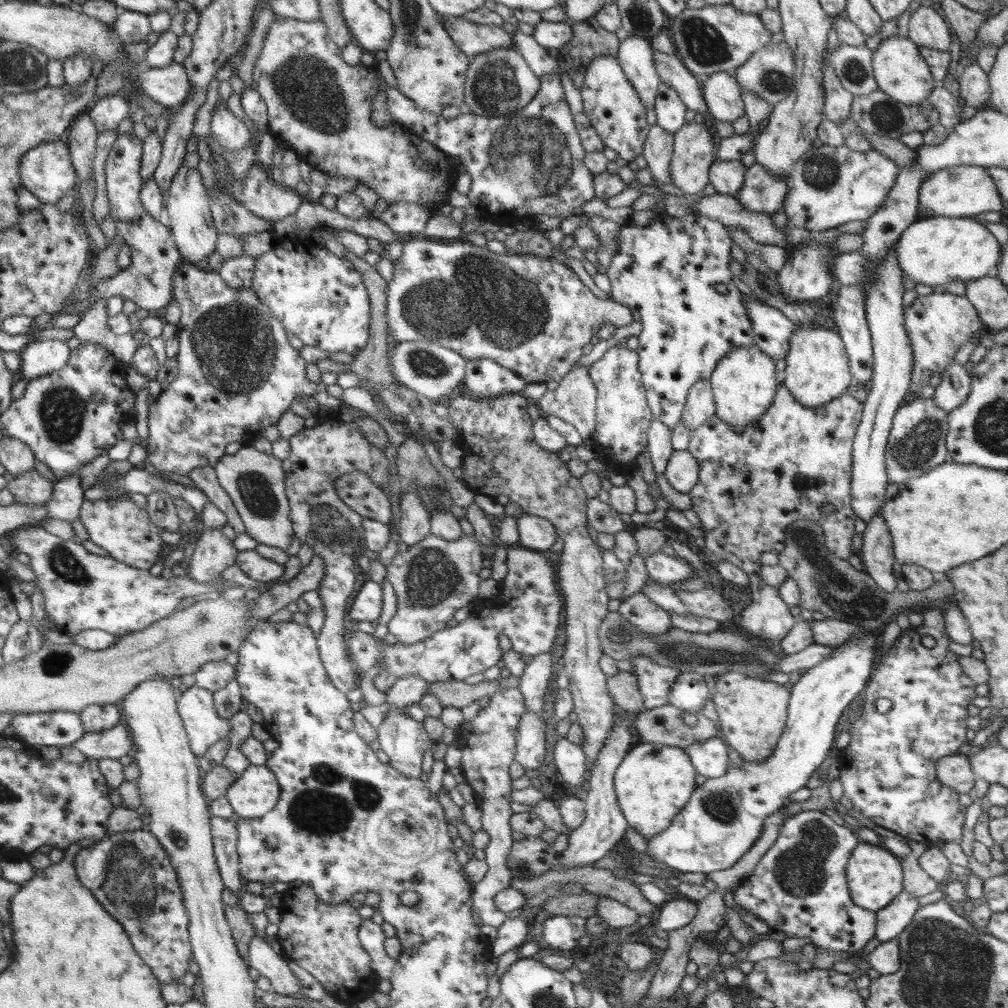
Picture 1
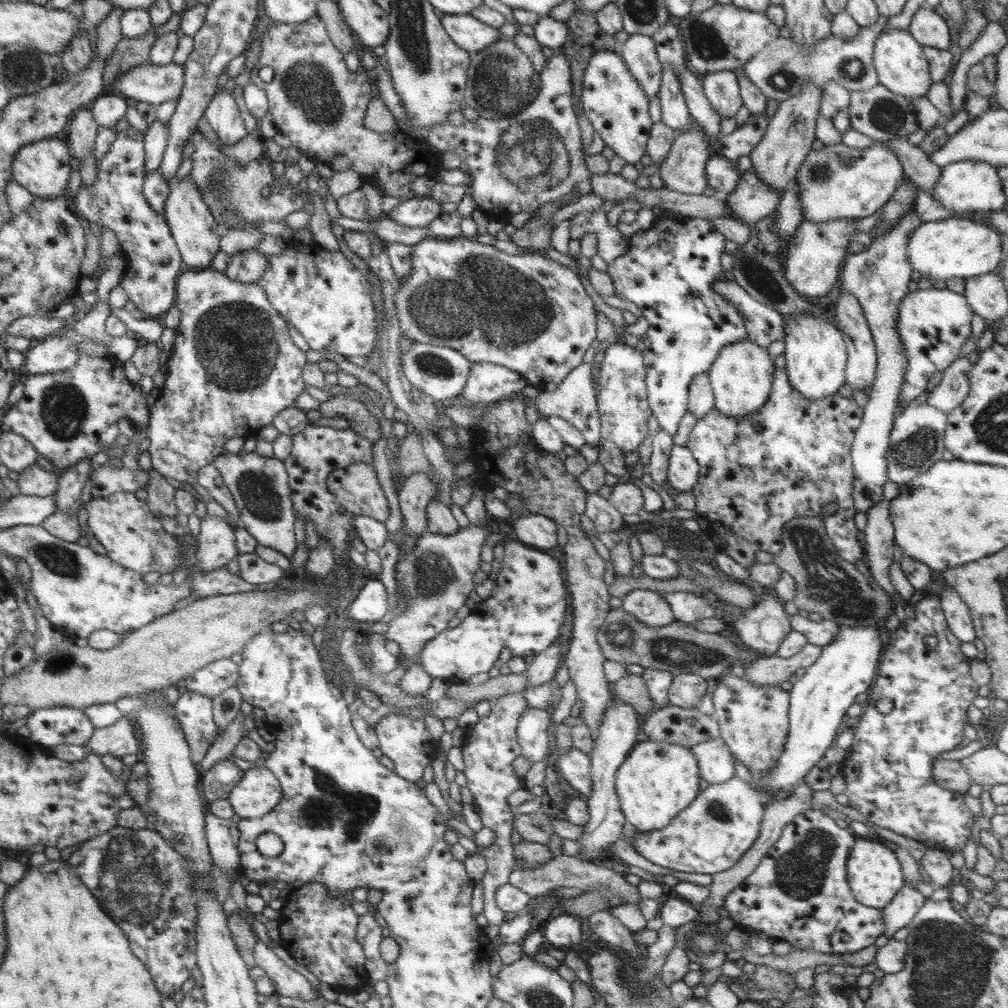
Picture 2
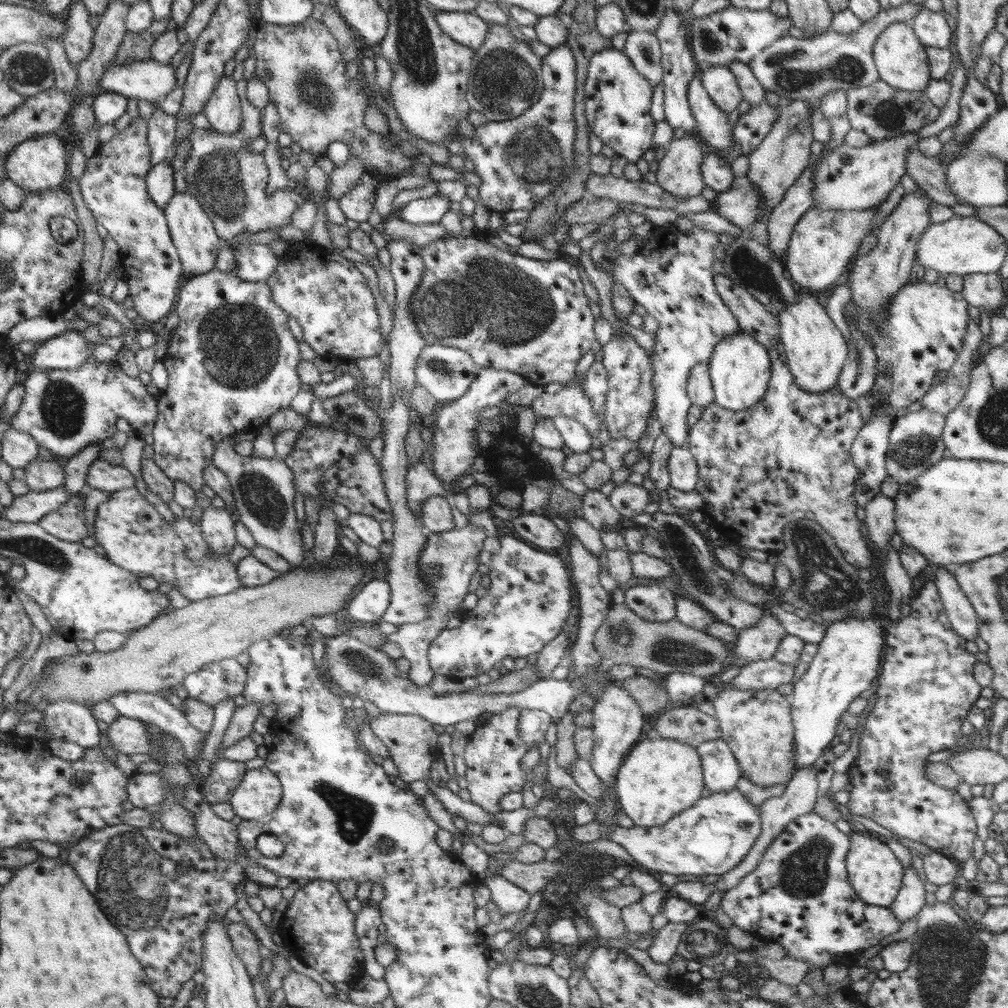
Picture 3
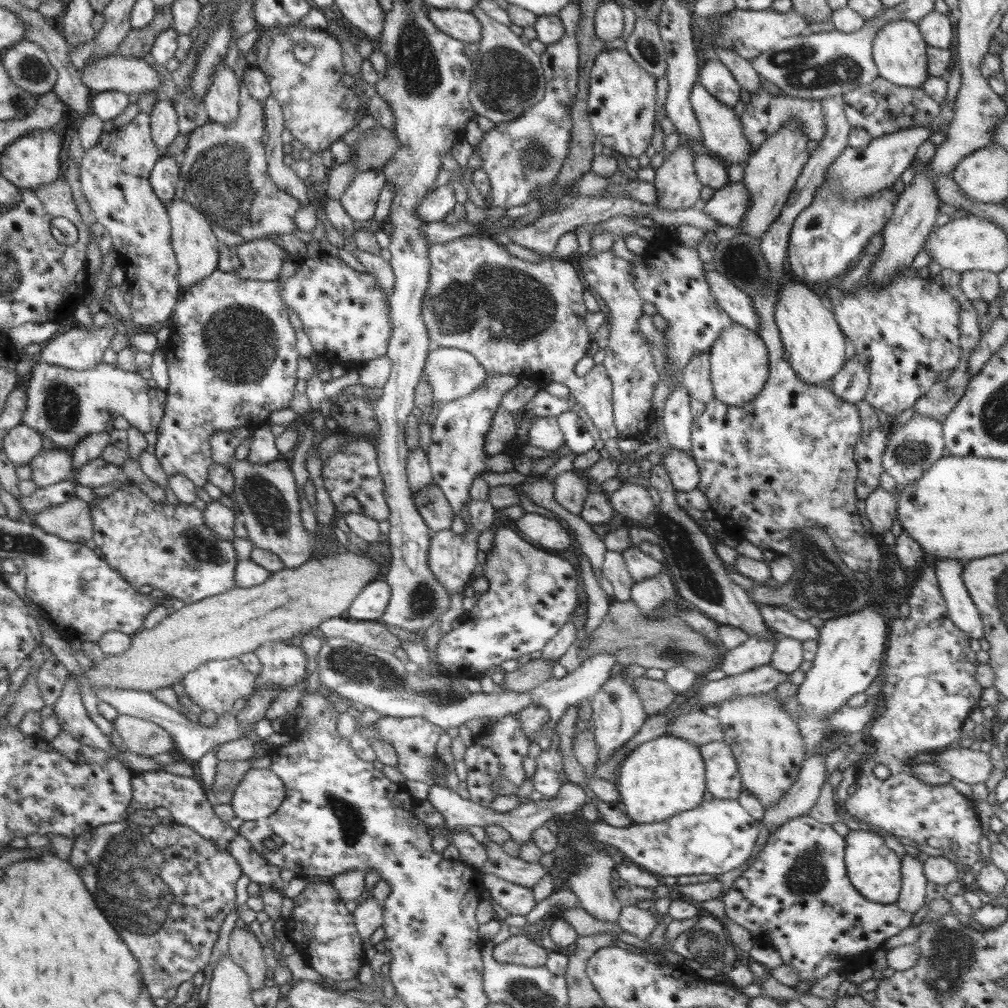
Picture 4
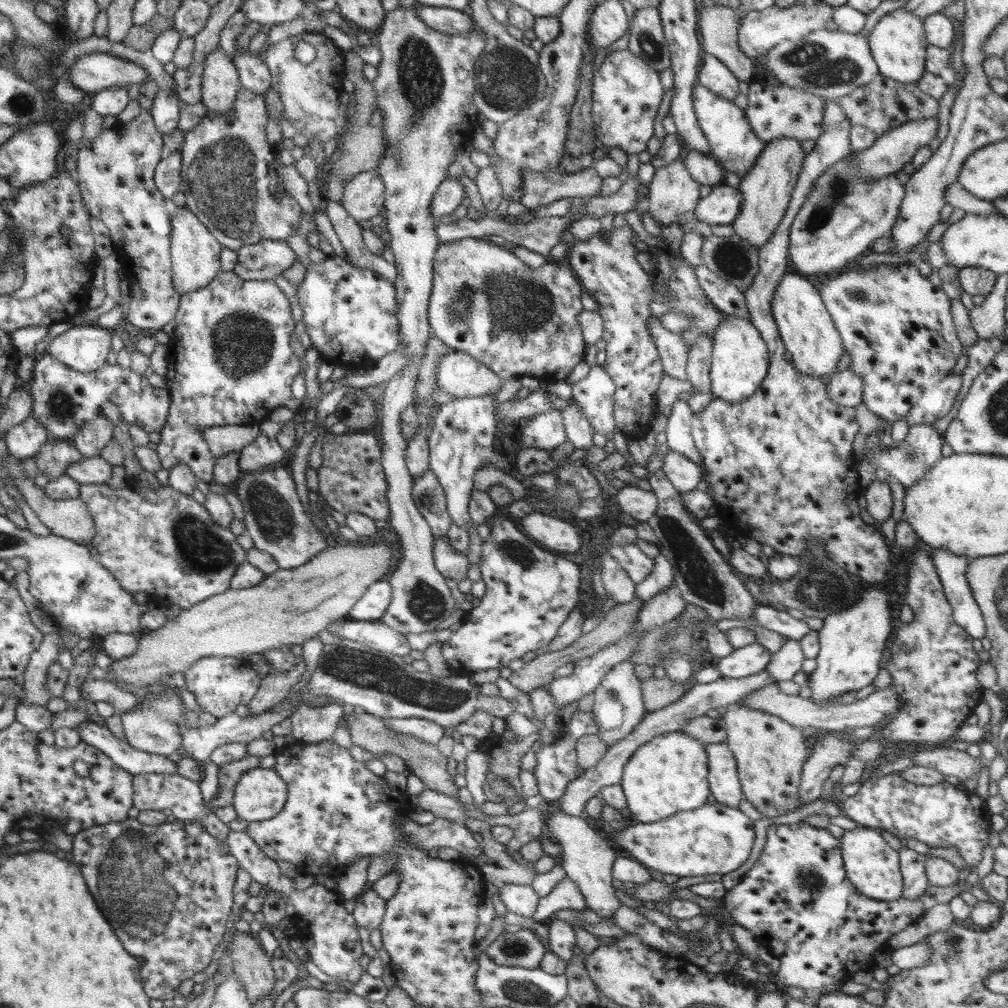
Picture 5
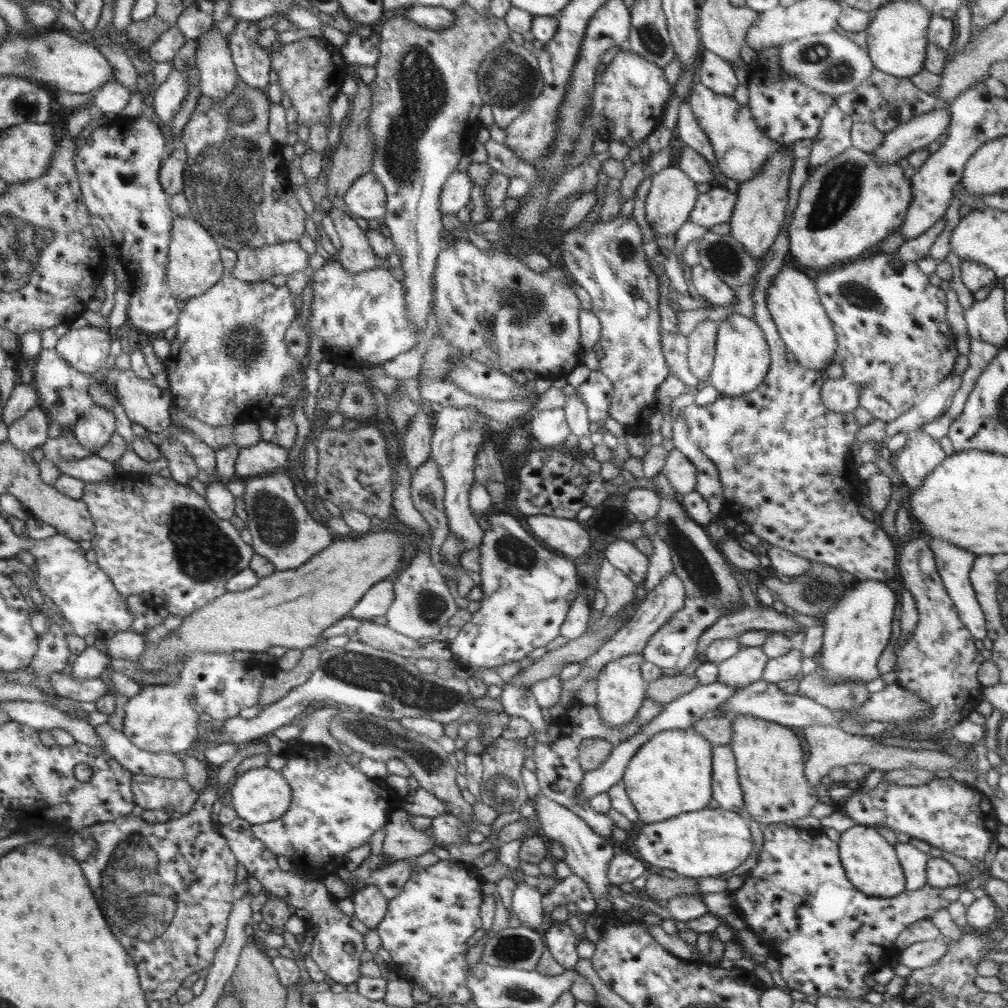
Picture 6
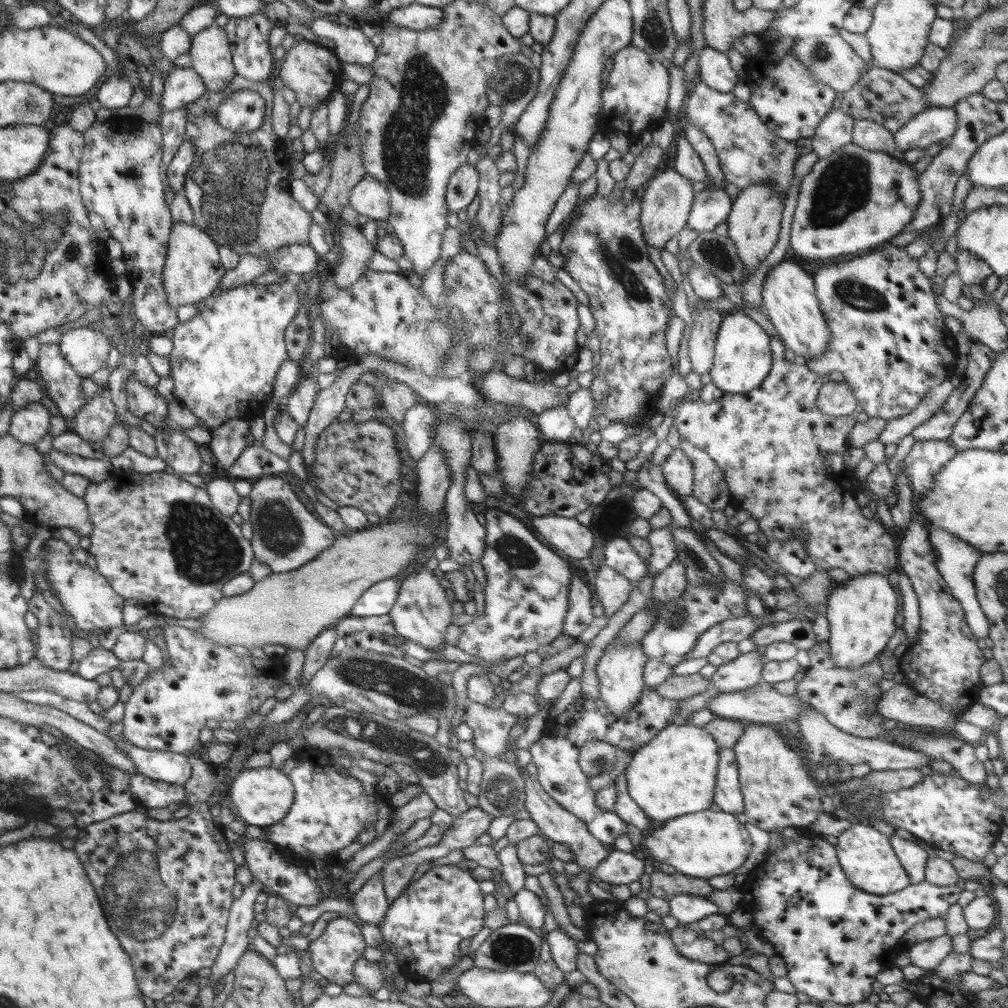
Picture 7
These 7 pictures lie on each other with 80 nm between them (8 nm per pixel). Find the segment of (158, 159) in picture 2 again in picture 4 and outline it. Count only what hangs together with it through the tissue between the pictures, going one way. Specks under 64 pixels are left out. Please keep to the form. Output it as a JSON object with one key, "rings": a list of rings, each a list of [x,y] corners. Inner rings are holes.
{"rings":[[[163,95],[159,97],[154,109],[149,114],[152,142],[158,150],[158,158],[165,157],[168,146],[179,135],[175,108]]]}

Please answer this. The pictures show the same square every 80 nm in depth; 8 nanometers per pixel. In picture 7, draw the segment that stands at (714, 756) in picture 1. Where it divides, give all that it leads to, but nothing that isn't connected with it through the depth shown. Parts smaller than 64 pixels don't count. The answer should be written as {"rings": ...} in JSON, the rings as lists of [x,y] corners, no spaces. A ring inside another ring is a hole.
{"rings":[[[732,748],[719,749],[717,781],[713,802],[721,810],[737,815],[744,812],[743,794],[740,790],[739,770],[735,752]]]}

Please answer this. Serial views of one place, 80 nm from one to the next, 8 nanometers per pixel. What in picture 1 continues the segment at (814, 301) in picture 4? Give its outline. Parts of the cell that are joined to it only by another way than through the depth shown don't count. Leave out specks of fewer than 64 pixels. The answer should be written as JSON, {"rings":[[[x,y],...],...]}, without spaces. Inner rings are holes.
{"rings":[[[797,325],[797,329],[790,335],[785,360],[786,378],[782,384],[799,403],[807,407],[818,408],[840,397],[853,380],[848,353],[841,336],[837,331],[826,330],[824,327]]]}

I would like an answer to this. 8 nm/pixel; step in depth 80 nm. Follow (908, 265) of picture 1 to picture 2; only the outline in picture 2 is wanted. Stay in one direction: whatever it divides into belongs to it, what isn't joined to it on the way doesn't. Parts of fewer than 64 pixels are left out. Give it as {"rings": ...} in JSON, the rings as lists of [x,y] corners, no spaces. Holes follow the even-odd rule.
{"rings":[[[964,218],[920,222],[918,229],[910,233],[907,257],[913,270],[934,282],[954,277],[967,279],[999,271],[1003,262],[1002,241],[994,230]]]}

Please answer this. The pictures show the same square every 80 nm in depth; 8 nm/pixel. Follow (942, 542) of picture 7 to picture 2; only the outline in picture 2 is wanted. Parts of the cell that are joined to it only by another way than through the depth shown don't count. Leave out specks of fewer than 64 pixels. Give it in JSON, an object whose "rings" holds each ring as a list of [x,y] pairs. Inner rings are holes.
{"rings":[[[942,586],[940,606],[948,629],[958,641],[966,643],[976,640],[970,612],[968,612],[966,604],[960,600],[960,596],[950,586]]]}

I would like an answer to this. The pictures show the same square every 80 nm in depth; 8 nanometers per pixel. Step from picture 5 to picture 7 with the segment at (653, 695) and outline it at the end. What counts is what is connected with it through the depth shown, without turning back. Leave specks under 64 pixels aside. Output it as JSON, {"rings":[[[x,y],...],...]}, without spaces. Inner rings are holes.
{"rings":[[[695,673],[691,675],[672,674],[662,684],[654,686],[654,688],[660,698],[680,701],[701,694],[710,686],[710,680],[700,675],[700,673]]]}

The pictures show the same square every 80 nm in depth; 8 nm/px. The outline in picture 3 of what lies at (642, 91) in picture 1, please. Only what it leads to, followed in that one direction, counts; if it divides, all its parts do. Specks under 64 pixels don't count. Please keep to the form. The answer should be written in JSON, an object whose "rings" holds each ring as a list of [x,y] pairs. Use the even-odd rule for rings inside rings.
{"rings":[[[630,31],[624,50],[634,68],[646,78],[650,86],[658,86],[664,74],[661,65],[661,46],[650,31]]]}

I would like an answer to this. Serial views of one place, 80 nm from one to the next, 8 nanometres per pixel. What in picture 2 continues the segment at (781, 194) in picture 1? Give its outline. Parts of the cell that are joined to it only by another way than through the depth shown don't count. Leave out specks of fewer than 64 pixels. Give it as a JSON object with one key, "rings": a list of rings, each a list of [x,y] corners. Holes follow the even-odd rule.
{"rings":[[[753,170],[741,173],[733,191],[723,195],[727,199],[732,215],[744,221],[746,225],[754,225],[762,218],[774,214],[782,194],[762,182]]]}

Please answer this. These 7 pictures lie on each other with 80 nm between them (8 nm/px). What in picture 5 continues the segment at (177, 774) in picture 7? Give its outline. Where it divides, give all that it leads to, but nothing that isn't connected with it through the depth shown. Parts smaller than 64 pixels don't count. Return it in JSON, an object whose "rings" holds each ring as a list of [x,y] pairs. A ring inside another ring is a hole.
{"rings":[[[84,721],[75,728],[81,741],[101,750],[130,774],[154,773],[176,774],[177,764],[161,754],[150,754],[130,746],[124,739],[114,735],[105,725]]]}

